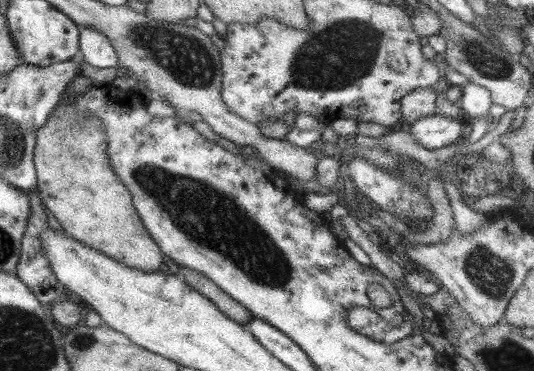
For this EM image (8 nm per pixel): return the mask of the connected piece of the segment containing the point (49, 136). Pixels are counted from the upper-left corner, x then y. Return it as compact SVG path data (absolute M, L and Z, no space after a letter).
M71 98L65 104L56 103L44 124L35 130L32 153L34 188L39 192L41 203L50 212L52 223L62 228L65 234L128 268L152 273L166 262L164 254L143 228L134 210L131 194L112 170L107 157L107 136L101 120L94 115L83 117L72 101Z

